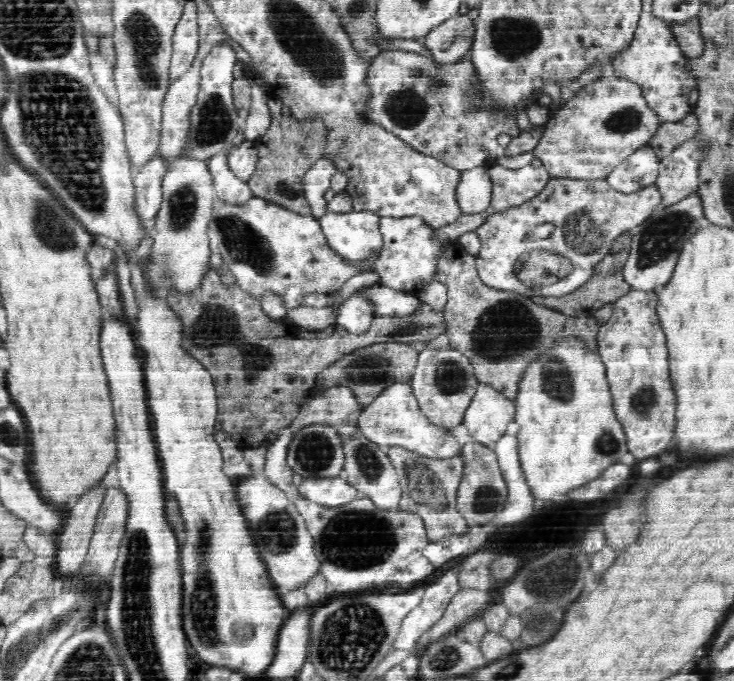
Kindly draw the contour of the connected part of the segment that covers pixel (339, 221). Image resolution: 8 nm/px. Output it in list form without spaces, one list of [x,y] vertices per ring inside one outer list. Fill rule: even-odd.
[[[328,209],[318,220],[329,239],[329,245],[346,258],[356,259],[383,248],[380,217],[368,210],[334,212]]]

